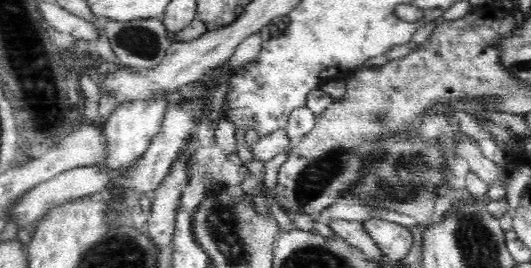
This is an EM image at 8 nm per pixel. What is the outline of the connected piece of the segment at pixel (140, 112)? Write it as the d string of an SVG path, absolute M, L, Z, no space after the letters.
M148 97L133 99L131 102L119 102L115 112L107 118L105 129L102 131L106 139L106 149L109 152L106 167L109 170L125 169L136 165L151 141L161 132L163 117L170 111L169 102L163 97Z

